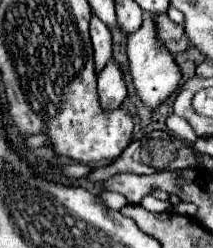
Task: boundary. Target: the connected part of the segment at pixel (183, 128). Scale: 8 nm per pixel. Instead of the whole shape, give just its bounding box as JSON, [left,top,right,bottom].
[166,113,196,143]

